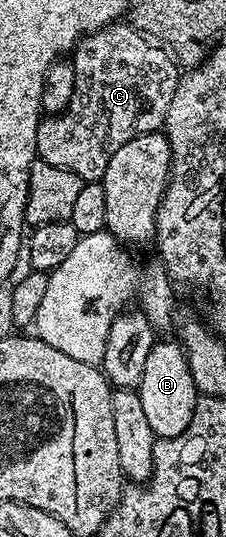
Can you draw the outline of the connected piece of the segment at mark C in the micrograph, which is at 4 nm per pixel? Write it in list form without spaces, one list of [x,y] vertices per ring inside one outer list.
[[[129,24],[97,30],[89,42],[72,58],[76,72],[72,104],[62,114],[43,117],[36,132],[37,157],[76,172],[83,183],[101,182],[108,160],[128,140],[163,129],[180,77],[179,63],[170,51]]]

